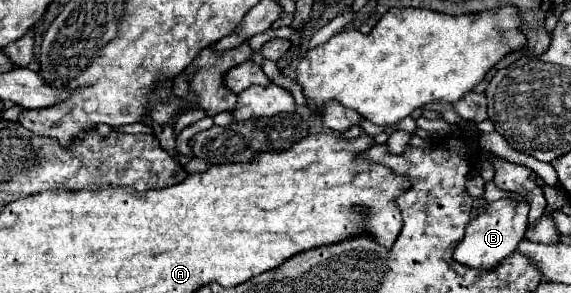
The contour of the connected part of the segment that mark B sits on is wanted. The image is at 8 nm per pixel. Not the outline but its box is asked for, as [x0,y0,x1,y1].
[453,198,529,270]

